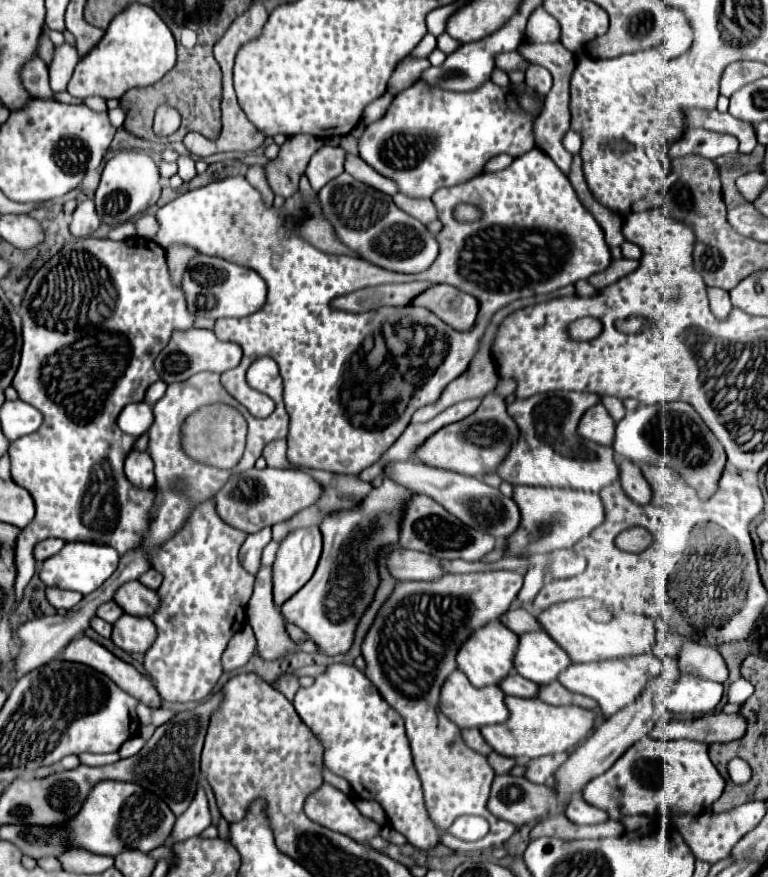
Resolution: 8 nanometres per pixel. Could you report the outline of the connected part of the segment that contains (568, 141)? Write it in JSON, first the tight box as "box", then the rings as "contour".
{"box":[562,129,582,155],"contour":[[[571,129],[564,135],[562,140],[563,146],[565,149],[570,152],[572,155],[576,155],[580,153],[582,146],[582,139],[580,134],[572,131]]]}

